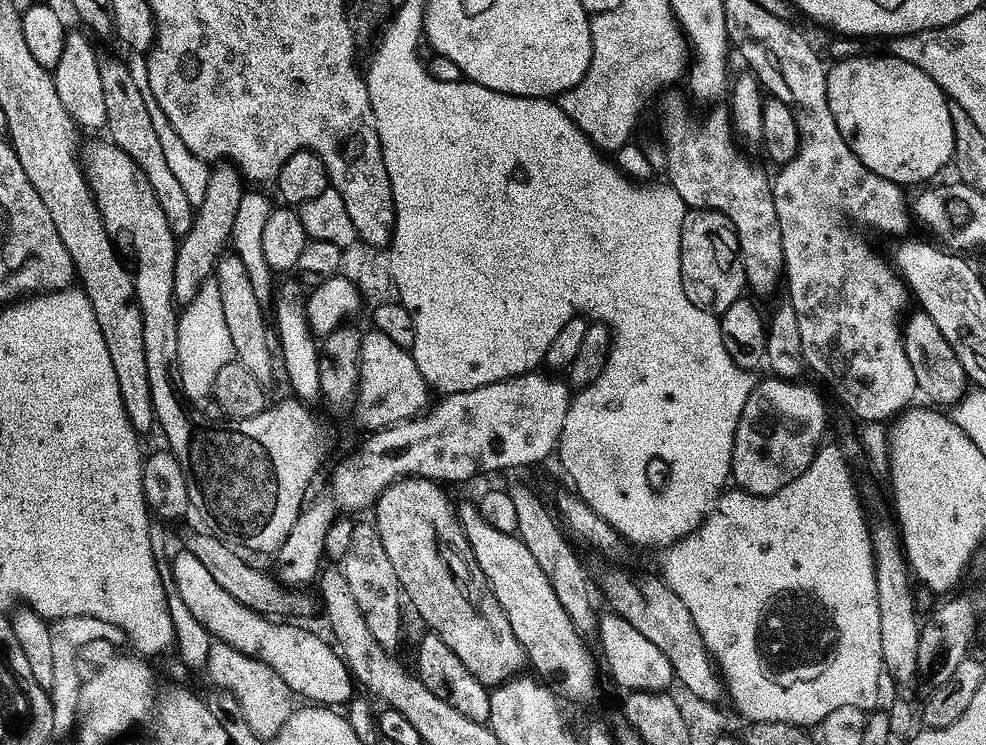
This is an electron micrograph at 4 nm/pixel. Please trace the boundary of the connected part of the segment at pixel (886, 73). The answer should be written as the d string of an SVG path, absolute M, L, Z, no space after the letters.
M881 54L881 56L856 56L853 60L844 60L841 64L831 65L828 74L828 97L830 98L830 110L834 110L834 122L838 122L838 130L842 138L850 146L850 150L860 159L865 166L874 174L881 176L883 180L889 180L901 186L908 184L927 185L944 167L953 163L956 155L956 143L954 142L954 126L950 118L950 100L943 89L933 82L926 73L923 73L918 66L910 65L909 62L895 60L893 56Z

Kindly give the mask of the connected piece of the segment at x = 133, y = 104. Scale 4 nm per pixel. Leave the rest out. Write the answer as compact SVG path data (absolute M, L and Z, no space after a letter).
M120 60L99 61L102 85L106 94L106 109L108 113L107 134L111 143L117 144L146 174L150 186L154 186L154 194L162 206L162 214L166 214L166 222L170 222L172 233L177 238L183 238L192 230L198 219L197 209L186 198L186 190L182 190L182 182L174 178L170 170L170 162L166 162L166 150L162 150L162 142L158 139L158 130L154 130L154 118L150 118L150 109L142 99L142 90L134 83L134 74L130 74L127 63Z

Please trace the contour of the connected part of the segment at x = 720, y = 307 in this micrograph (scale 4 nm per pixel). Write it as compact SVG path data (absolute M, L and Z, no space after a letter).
M712 208L691 209L682 226L682 290L686 290L686 298L698 306L698 310L709 312L717 318L724 315L734 302L745 299L749 291L744 256L740 252L740 239L736 227L726 218L723 212L716 212Z

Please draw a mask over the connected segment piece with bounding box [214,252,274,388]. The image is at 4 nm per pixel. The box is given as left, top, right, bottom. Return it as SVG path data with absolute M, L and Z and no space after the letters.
M229 253L216 265L214 280L219 286L223 314L226 317L226 326L229 327L230 338L233 339L237 361L246 366L246 370L249 370L261 385L265 388L271 387L274 378L274 358L264 318L266 312L256 299L246 264L236 253Z

